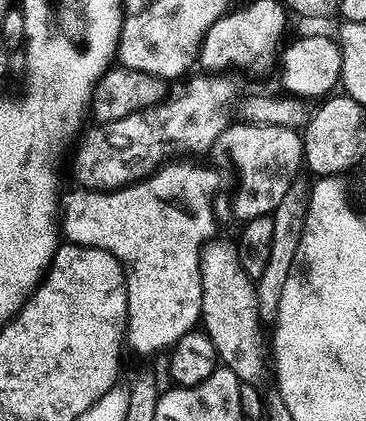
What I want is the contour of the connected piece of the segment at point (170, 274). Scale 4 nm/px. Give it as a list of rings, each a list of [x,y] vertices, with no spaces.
[[[179,161],[166,164],[165,167],[154,172],[147,179],[141,179],[138,183],[133,183],[130,187],[122,188],[120,191],[87,191],[77,189],[77,192],[70,197],[67,207],[63,209],[63,235],[68,242],[78,243],[84,247],[102,247],[104,251],[112,253],[125,269],[125,288],[127,289],[127,309],[129,310],[129,321],[127,324],[127,343],[130,348],[134,347],[141,355],[153,355],[156,351],[164,352],[172,348],[173,344],[179,341],[188,331],[194,330],[198,326],[201,318],[201,277],[200,259],[201,250],[207,241],[214,238],[213,233],[213,207],[215,211],[215,199],[209,196],[209,187],[218,186],[216,172],[208,166],[196,167],[196,162]]]

